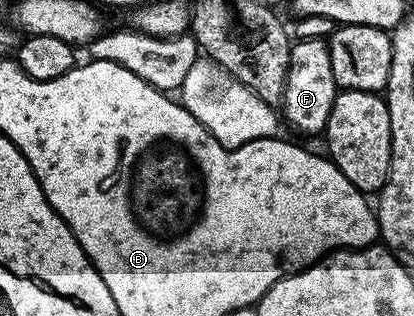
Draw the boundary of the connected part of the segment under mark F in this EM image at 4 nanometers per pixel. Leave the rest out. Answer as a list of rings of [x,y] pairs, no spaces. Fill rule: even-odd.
[[[325,37],[297,39],[290,48],[288,76],[280,103],[280,114],[285,124],[287,122],[292,129],[302,134],[321,135],[328,124],[328,116],[339,89],[336,76],[332,76],[329,41]]]

